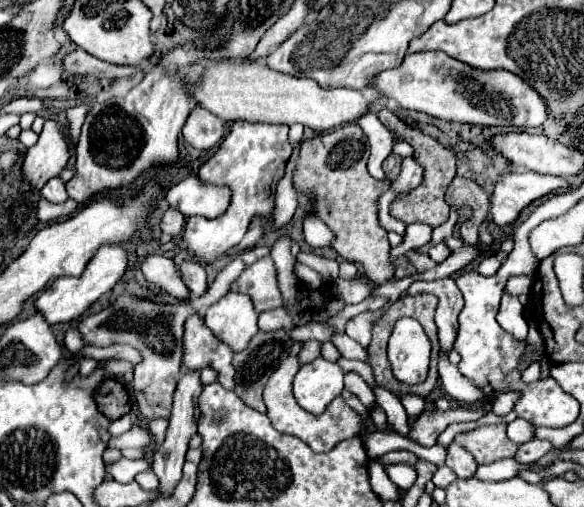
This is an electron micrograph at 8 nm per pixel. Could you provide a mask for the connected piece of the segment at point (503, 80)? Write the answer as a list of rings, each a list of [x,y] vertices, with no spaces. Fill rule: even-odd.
[[[418,52],[406,54],[398,68],[382,72],[374,80],[374,90],[406,110],[420,110],[430,116],[474,124],[474,126],[516,126],[516,128],[538,128],[548,118],[544,100],[536,96],[534,88],[528,88],[524,80],[506,70],[478,72],[444,52]]]

